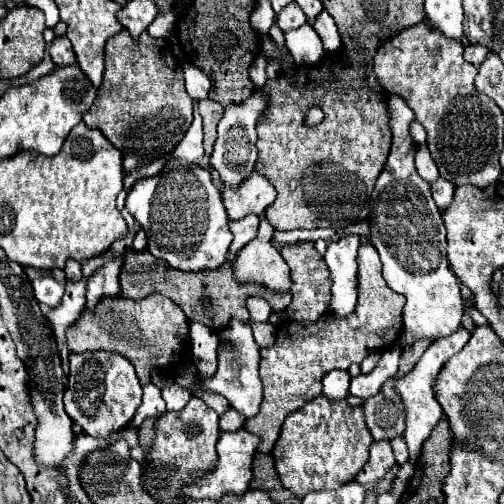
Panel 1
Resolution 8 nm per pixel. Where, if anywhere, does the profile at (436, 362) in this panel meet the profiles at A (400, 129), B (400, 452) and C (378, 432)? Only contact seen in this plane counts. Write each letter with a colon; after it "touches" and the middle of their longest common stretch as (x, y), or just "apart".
A: touches (447, 335)
B: touches (406, 446)
C: touches (402, 405)

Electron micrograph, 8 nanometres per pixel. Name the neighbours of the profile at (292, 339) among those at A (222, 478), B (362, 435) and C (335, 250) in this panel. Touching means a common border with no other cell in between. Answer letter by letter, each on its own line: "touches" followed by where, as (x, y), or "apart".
A: touches (255, 435)
B: touches (286, 417)
C: touches (357, 289)

